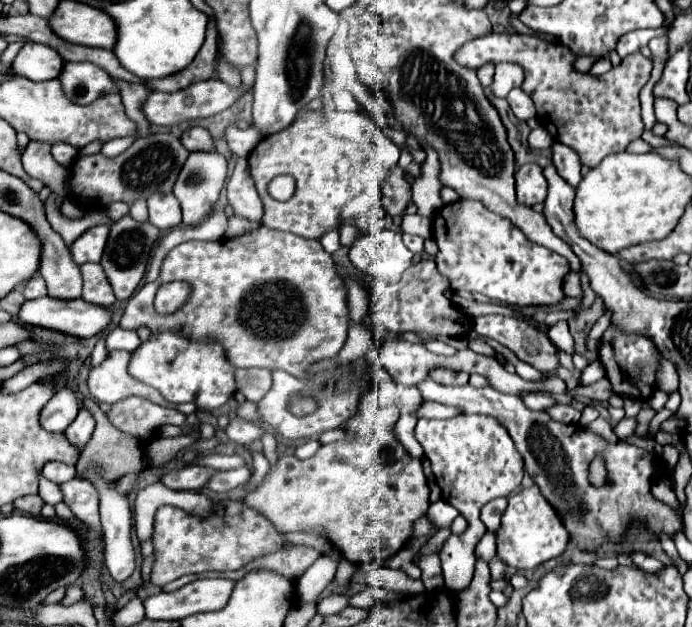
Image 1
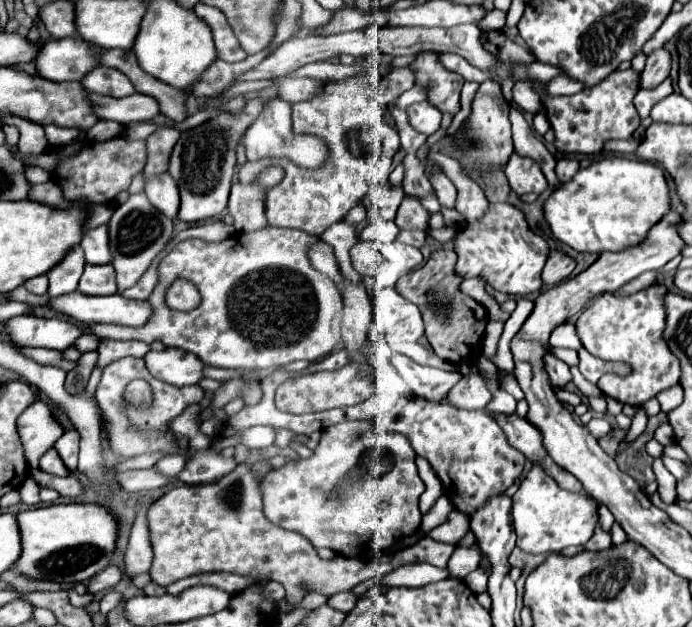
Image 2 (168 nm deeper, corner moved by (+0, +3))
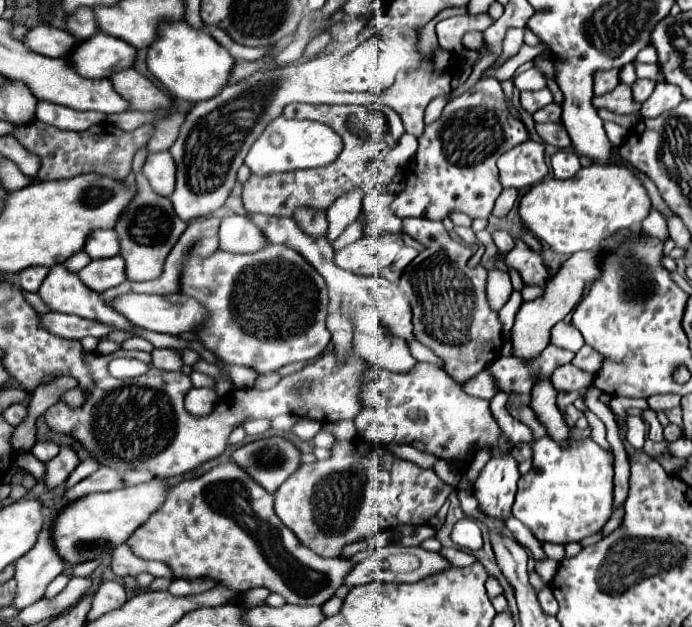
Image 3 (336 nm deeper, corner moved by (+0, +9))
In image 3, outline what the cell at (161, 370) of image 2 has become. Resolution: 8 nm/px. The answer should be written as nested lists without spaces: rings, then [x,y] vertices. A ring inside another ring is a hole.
[[[153,350],[153,366],[161,370],[181,370],[183,360],[177,350]]]

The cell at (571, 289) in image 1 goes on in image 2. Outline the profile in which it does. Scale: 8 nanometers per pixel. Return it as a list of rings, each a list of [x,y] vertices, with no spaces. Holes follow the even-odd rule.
[[[553,250],[543,268],[543,282],[547,286],[557,286],[563,280],[567,280],[573,270],[575,270],[575,260],[563,252]]]

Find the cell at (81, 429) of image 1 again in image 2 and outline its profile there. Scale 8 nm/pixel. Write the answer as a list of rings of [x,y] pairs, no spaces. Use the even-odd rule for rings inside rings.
[[[73,428],[73,430],[67,430],[57,442],[55,442],[55,450],[59,452],[61,460],[65,462],[65,466],[75,472],[77,468],[77,454],[79,454],[79,432]]]

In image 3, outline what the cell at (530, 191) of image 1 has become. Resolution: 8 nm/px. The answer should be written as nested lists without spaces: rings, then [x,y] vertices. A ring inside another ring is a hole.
[[[527,140],[505,152],[497,166],[501,186],[515,190],[523,190],[535,182],[541,182],[549,172],[545,164],[545,146],[535,140]]]

